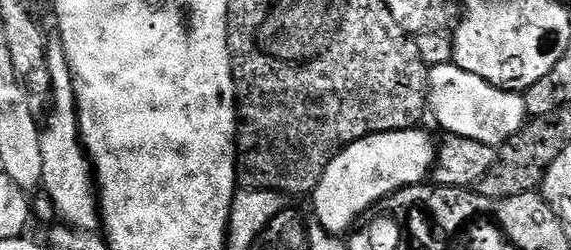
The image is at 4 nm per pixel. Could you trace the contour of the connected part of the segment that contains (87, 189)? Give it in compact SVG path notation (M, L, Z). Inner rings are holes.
M57 36L48 37L45 60L51 77L51 105L46 111L46 124L42 127L40 144L44 165L42 189L51 198L60 223L75 230L92 230L100 225L97 186L93 181L93 167L79 136L79 110L75 107L73 72L69 68L69 56L65 56L65 44Z

